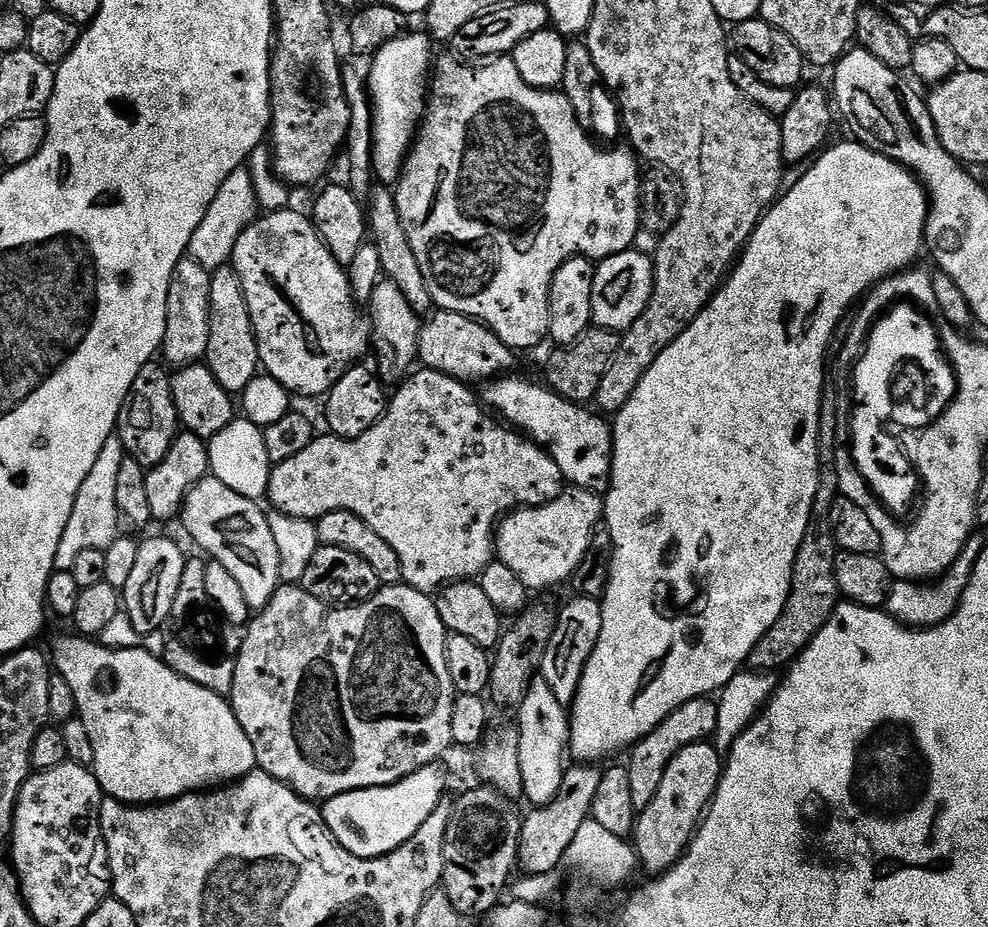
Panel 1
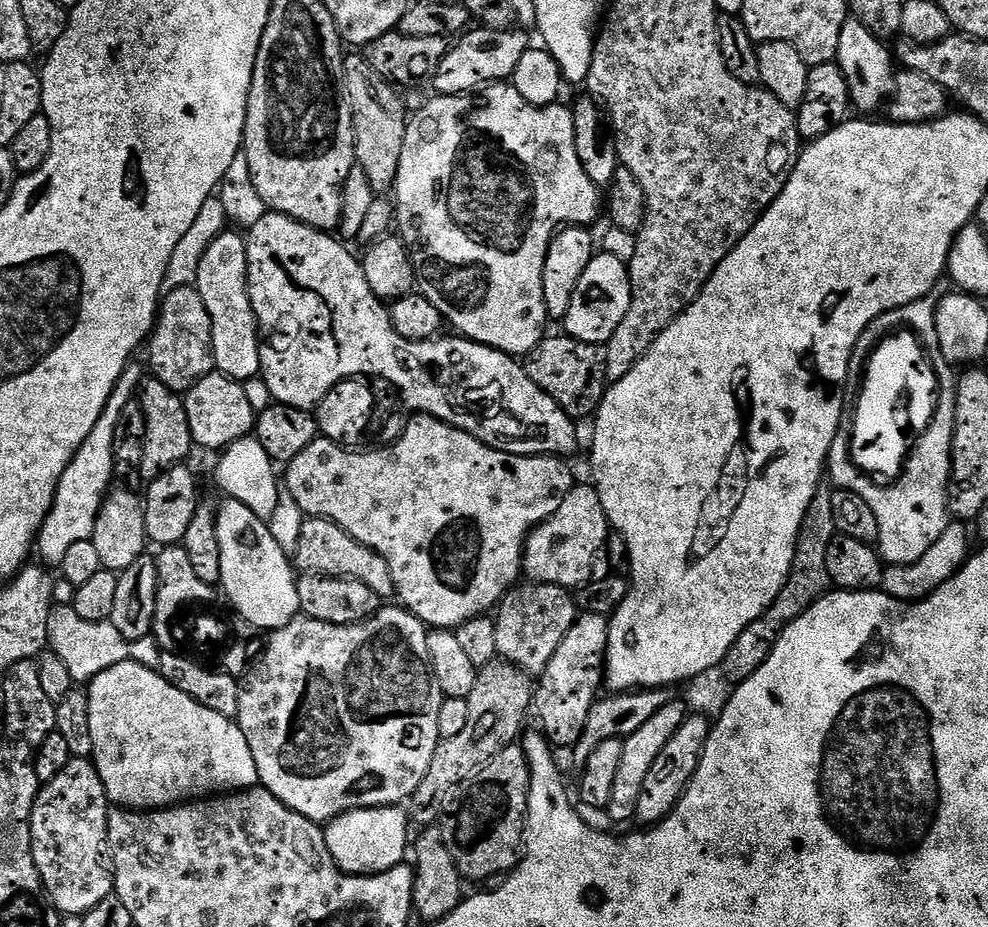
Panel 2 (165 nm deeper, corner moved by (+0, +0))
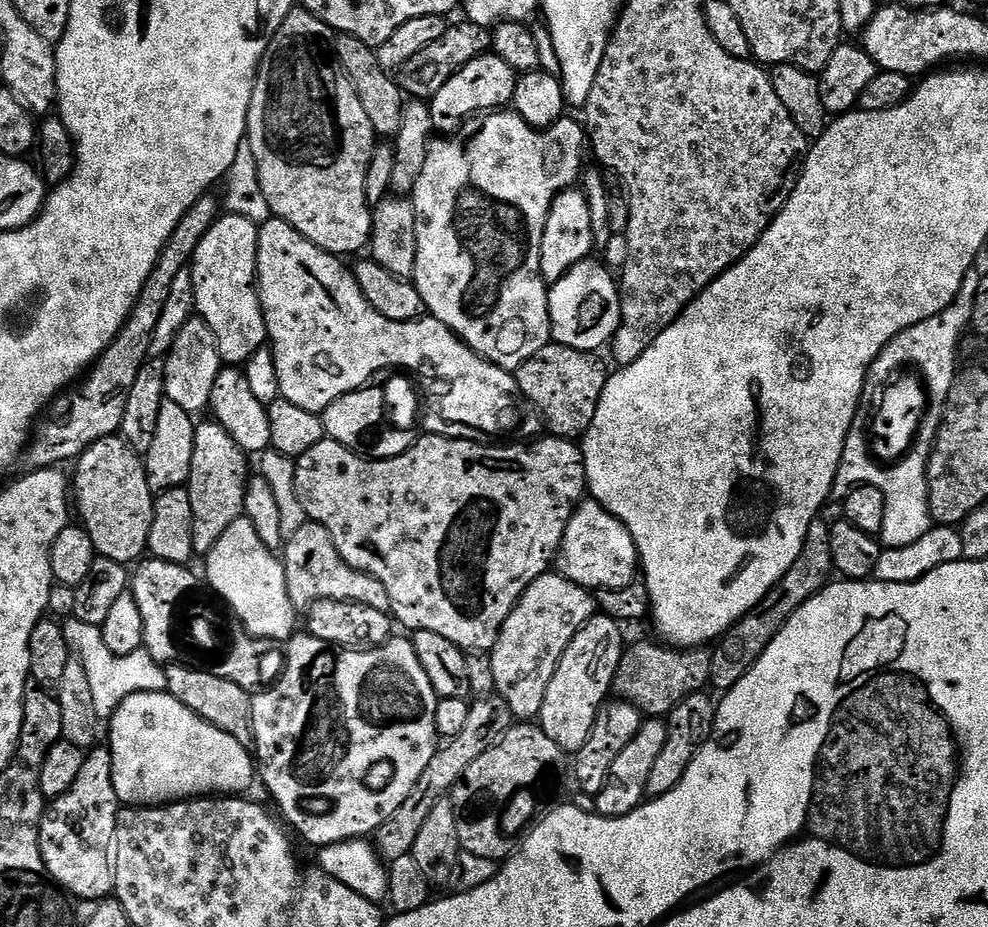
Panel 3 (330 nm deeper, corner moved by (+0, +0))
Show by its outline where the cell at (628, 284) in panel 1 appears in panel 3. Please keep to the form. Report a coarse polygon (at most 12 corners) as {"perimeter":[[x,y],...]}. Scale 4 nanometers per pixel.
{"perimeter":[[578,262],[548,288],[555,343],[599,353],[620,325],[617,277]]}

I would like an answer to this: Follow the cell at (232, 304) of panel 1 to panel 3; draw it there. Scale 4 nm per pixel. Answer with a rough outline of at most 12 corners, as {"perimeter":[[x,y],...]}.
{"perimeter":[[221,215],[190,265],[221,361],[243,366],[268,331],[259,227]]}

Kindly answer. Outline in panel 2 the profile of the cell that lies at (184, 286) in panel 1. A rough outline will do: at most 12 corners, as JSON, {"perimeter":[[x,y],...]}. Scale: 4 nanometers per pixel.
{"perimeter":[[196,288],[169,289],[148,342],[153,377],[182,394],[215,369]]}

